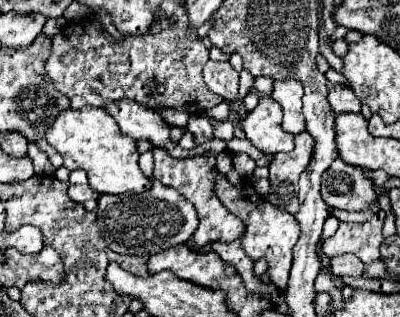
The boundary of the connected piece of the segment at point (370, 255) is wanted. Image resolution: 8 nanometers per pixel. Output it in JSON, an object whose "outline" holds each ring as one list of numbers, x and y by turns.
{"outline":[[380,210,378,214,372,216,372,220,362,222,362,224,348,224,340,222,340,228,336,234,328,240,324,240,322,250,328,258,352,252,356,254,364,264,376,262,380,258,380,244,384,242,382,236,382,222,384,222,384,212]]}

